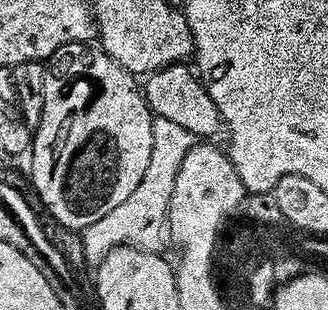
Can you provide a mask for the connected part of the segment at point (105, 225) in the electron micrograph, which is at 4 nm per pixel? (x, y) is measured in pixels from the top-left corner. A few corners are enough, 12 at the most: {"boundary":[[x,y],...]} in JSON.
{"boundary":[[153,122],[141,185],[84,227],[81,250],[163,249],[177,169],[193,142]]}

